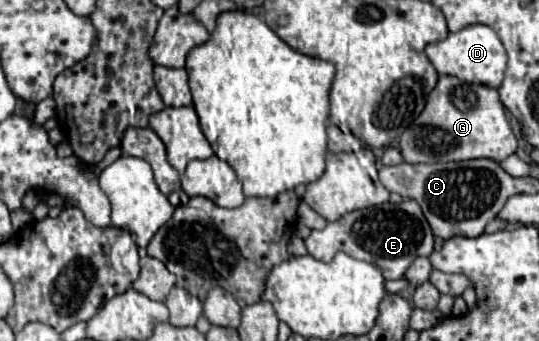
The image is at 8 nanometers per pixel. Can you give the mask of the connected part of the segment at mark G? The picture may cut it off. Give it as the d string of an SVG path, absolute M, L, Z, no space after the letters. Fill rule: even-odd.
M440 76L436 88L428 96L426 108L400 136L402 156L410 164L458 162L472 158L490 158L502 162L514 154L516 148L518 140L508 124L498 90L482 84L468 84L456 76Z

